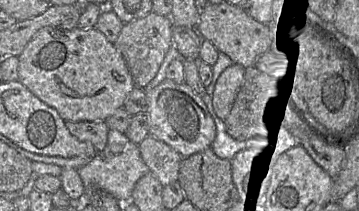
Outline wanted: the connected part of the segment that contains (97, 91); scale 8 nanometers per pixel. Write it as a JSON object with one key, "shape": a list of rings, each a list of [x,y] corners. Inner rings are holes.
{"shape":[[[44,27],[36,32],[18,59],[18,80],[41,101],[56,109],[65,121],[106,121],[119,108],[124,108],[126,98],[135,88],[132,75],[121,53],[114,43],[108,41],[95,27],[76,27],[72,30]]]}

